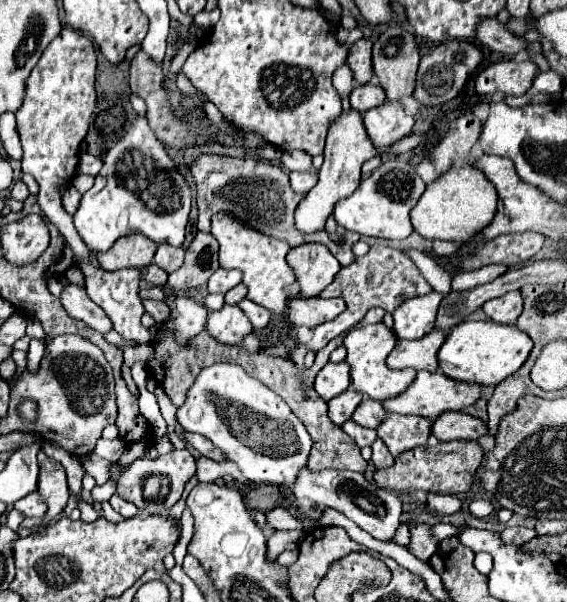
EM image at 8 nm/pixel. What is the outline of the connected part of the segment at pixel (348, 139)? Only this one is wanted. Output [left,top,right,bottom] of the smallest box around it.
[295,109,379,235]

